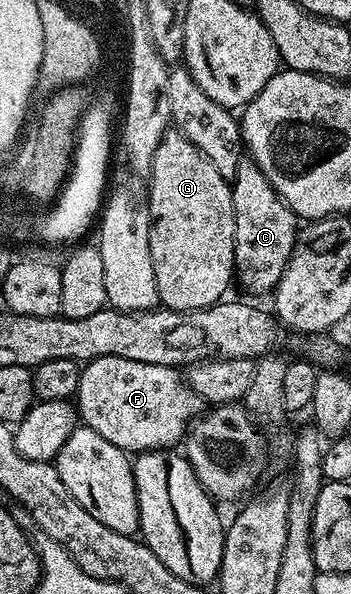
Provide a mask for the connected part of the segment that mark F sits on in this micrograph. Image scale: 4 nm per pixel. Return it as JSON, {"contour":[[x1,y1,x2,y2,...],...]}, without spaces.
{"contour":[[103,355,83,364,74,406,79,422,94,429,94,433,106,437,110,445,118,445,118,449,125,453,143,453,175,448,183,440,193,420,205,410,206,404,198,397,198,393,194,393,185,376,175,367,146,365,142,361,130,361,126,357]]}

